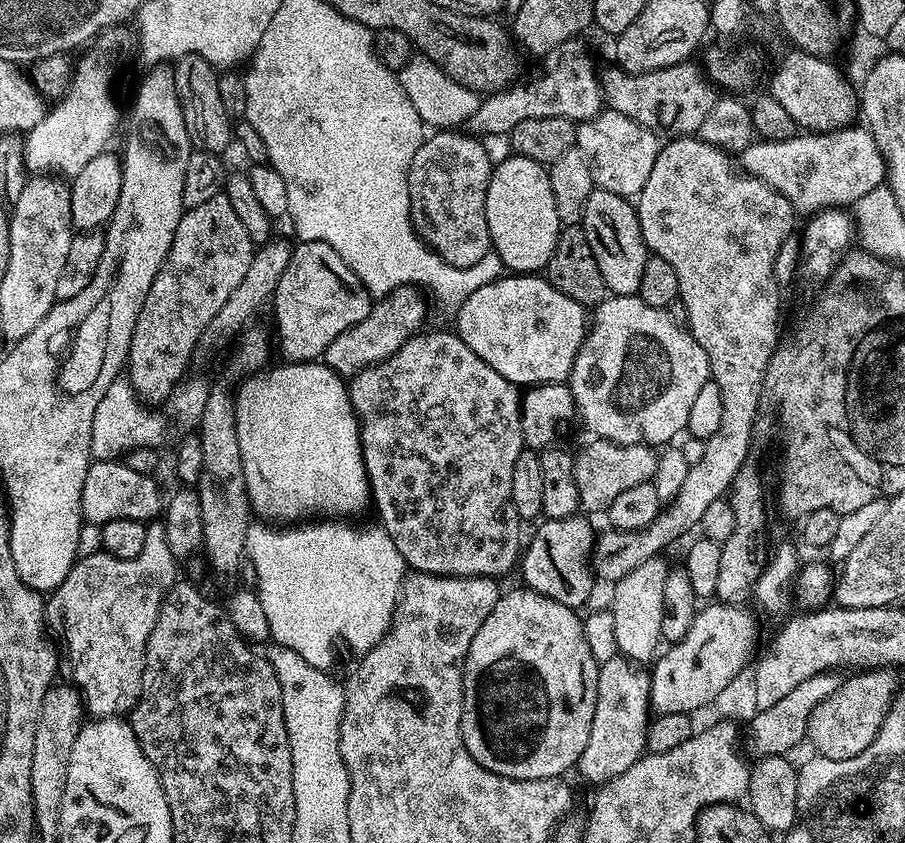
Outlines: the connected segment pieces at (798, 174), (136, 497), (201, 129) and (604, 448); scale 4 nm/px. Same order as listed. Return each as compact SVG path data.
M849 126L823 134L797 134L788 140L760 140L750 145L745 152L739 153L738 160L743 171L778 190L778 194L785 196L797 213L815 214L826 208L844 210L856 204L858 198L870 194L870 190L874 190L886 180L884 156L878 150L878 142L874 142L867 127L856 127Z
M93 460L88 465L86 482L82 482L81 517L87 523L103 525L114 522L114 518L130 518L152 522L161 515L162 496L156 485L155 475L138 474L138 470L130 470L127 462L115 460Z
M186 54L182 59L175 61L174 86L178 90L182 118L186 118L186 134L193 149L224 154L228 143L233 143L234 124L222 102L222 94L218 90L219 81L218 70L198 54Z
M599 438L589 439L589 444L581 452L575 453L574 482L578 482L580 507L585 513L603 513L630 486L638 486L651 481L656 472L655 447L646 444L615 444Z

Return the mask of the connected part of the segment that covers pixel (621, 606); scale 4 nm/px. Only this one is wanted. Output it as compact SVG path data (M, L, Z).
M664 558L647 560L642 562L642 566L630 570L626 578L615 581L611 585L610 611L614 618L614 642L617 653L625 660L644 662L640 660L649 659L648 661L651 661L657 655L656 647L661 647L662 586L666 586L669 567L669 561L664 561Z

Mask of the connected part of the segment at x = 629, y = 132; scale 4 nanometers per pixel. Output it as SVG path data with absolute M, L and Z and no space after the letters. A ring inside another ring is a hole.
M603 110L592 120L576 124L575 147L586 158L595 187L605 188L619 196L639 197L650 170L654 170L654 158L658 158L662 144L646 126L611 110Z

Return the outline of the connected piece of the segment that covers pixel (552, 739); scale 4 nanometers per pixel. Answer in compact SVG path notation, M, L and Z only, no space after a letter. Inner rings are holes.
M517 586L513 592L505 591L500 600L490 610L486 622L478 626L478 634L474 634L474 642L470 642L470 650L464 659L464 705L460 715L460 733L466 750L479 764L486 766L499 776L515 780L537 780L538 778L563 777L577 767L582 750L586 750L586 738L590 738L590 722L594 722L594 706L598 698L598 674L600 665L597 664L590 646L586 642L584 622L581 613L570 606L562 606L562 602L554 602L554 598L546 598L546 594L538 594L534 590Z

